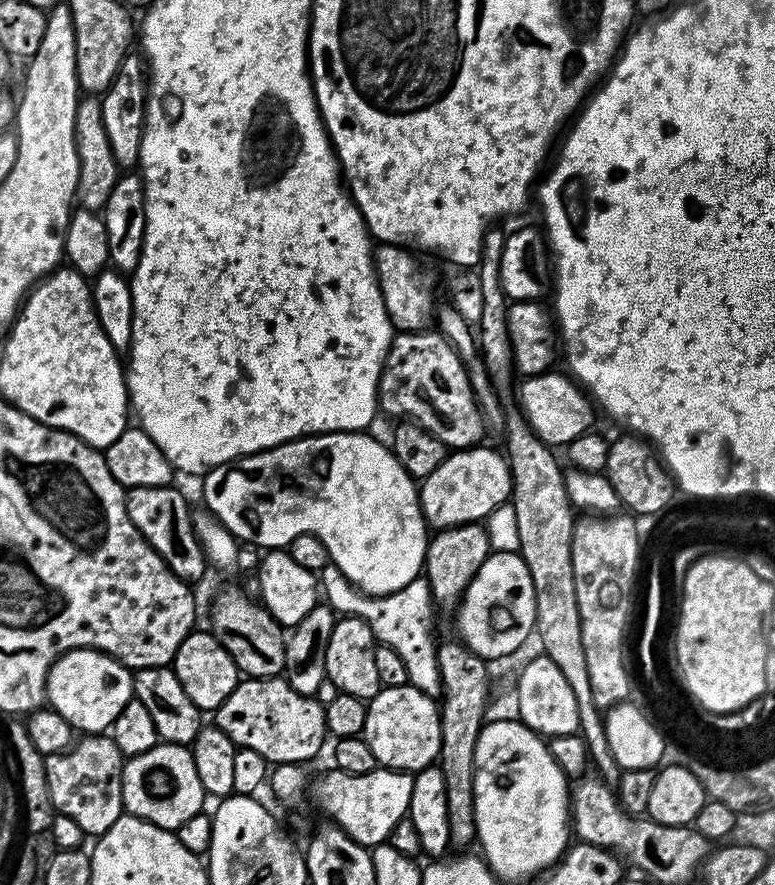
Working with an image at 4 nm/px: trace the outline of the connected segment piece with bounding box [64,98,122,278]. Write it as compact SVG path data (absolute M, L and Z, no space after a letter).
M84 99L77 103L74 122L74 138L78 154L76 200L79 207L68 217L68 228L64 231L64 256L74 271L80 272L85 278L95 278L110 264L108 258L110 242L106 238L106 226L100 211L106 206L106 202L110 202L110 194L114 194L114 186L122 179L122 170L114 162L114 150L110 150L110 138L106 136L100 100Z

